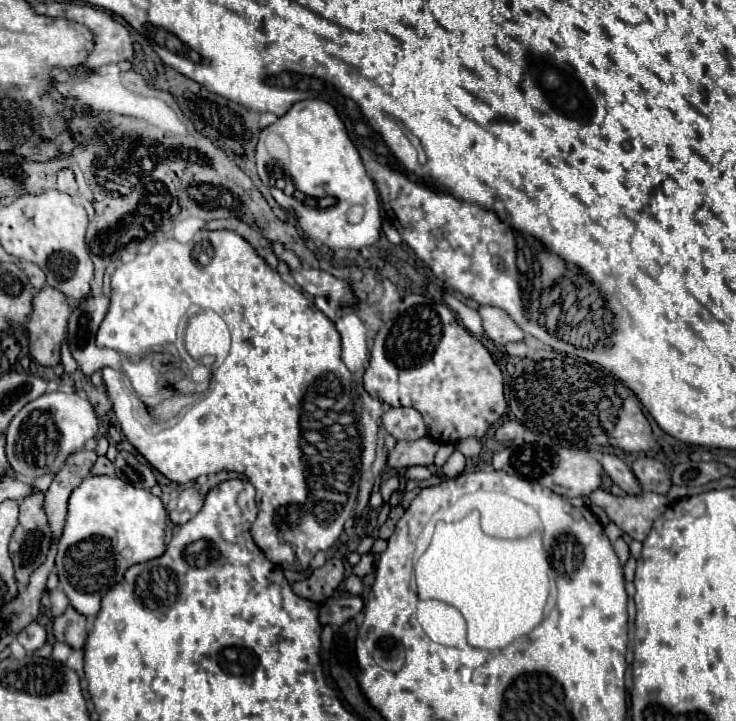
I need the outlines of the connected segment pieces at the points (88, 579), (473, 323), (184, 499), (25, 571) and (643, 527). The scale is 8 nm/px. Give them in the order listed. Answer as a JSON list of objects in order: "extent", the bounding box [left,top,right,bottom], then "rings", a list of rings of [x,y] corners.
[{"extent":[56,476,168,618],"rings":[[[112,476],[84,478],[68,500],[68,518],[56,554],[60,588],[70,604],[80,614],[94,618],[100,610],[102,594],[116,586],[132,564],[164,554],[166,524],[168,512],[162,500],[148,490],[134,488]]]},{"extent":[442,290,484,336],"rings":[[[444,290],[442,292],[444,294],[444,302],[460,316],[460,320],[462,320],[462,324],[472,332],[472,334],[476,334],[476,336],[482,336],[484,334],[484,330],[482,330],[482,324],[480,324],[480,316],[478,316],[478,312],[476,310],[472,310],[472,308],[468,308],[466,304],[462,304],[454,294],[450,294],[448,290]]]},{"extent":[170,472,236,524],"rings":[[[220,472],[208,478],[200,478],[194,482],[194,486],[190,486],[188,490],[184,490],[178,498],[178,506],[176,510],[170,512],[170,520],[174,524],[186,524],[188,520],[192,520],[196,516],[196,512],[202,508],[204,504],[204,494],[210,492],[216,484],[220,484],[226,478],[234,478],[236,474],[232,472]]]},{"extent":[10,492,52,592],"rings":[[[36,492],[22,500],[20,520],[10,540],[10,556],[16,568],[18,590],[24,592],[32,572],[44,562],[52,548],[52,528],[44,510],[44,492]]]},{"extent":[590,488,668,542],"rings":[[[598,488],[590,494],[590,502],[600,506],[620,530],[640,542],[648,536],[654,520],[662,516],[668,506],[666,496],[644,490],[640,494],[626,494],[624,498],[618,498]]]}]

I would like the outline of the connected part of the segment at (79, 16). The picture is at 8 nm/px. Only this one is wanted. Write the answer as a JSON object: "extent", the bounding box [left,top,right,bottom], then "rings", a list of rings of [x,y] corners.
{"extent":[48,2,134,68],"rings":[[[52,2],[48,4],[48,14],[50,16],[62,16],[62,18],[70,18],[74,22],[80,22],[84,26],[88,26],[94,32],[94,50],[90,54],[90,60],[86,60],[88,68],[100,68],[104,64],[110,62],[124,62],[124,60],[132,60],[134,56],[134,42],[132,36],[128,32],[128,28],[116,20],[114,16],[110,16],[106,10],[94,8],[94,6],[86,6],[86,4],[68,4],[68,2]]]}

